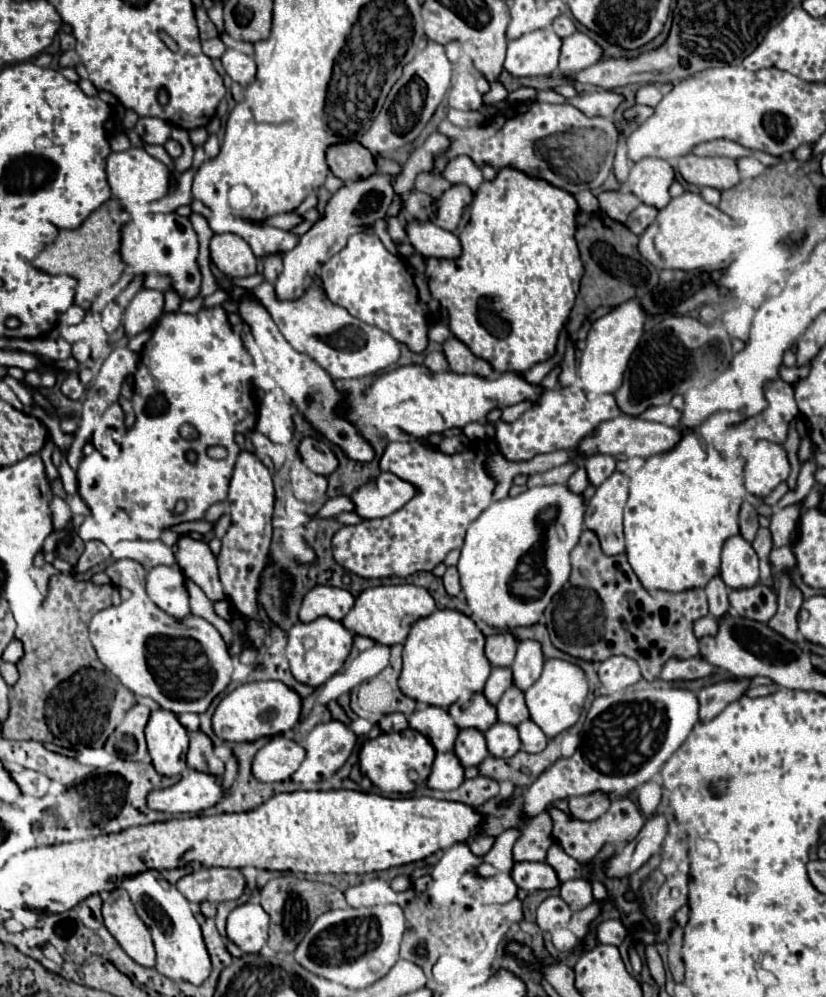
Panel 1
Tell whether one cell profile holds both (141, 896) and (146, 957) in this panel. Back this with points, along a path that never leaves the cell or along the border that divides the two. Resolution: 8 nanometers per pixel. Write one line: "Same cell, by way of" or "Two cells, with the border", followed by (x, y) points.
Two cells, with the border (120, 886), (127, 890), (137, 915), (139, 915), (151, 932), (152, 942), (155, 943), (156, 951)

